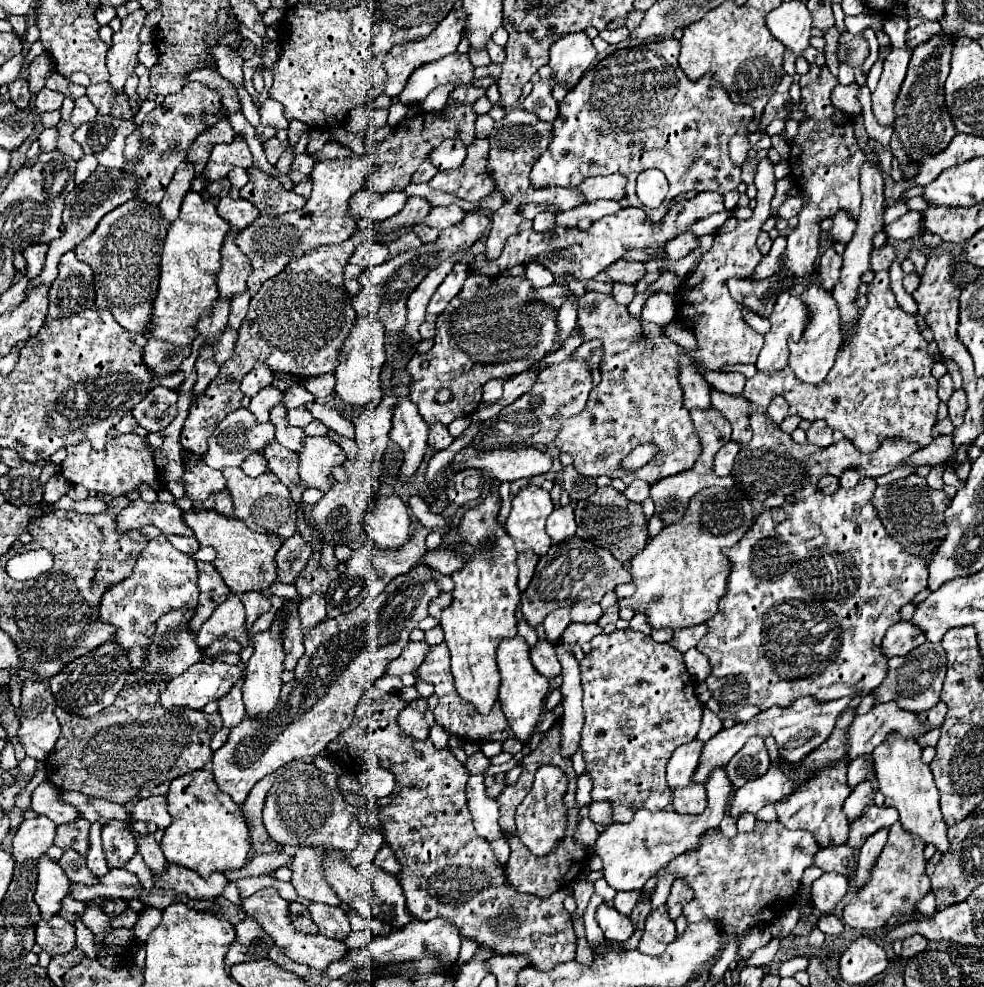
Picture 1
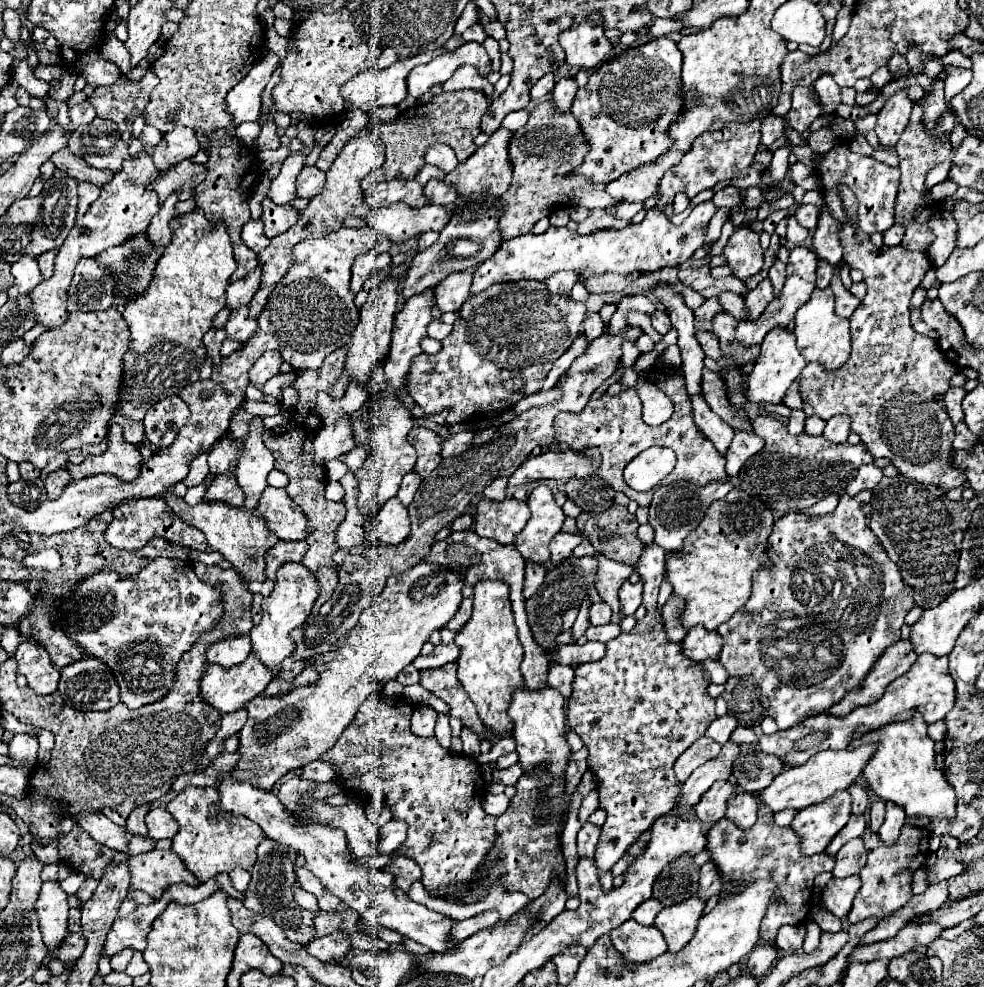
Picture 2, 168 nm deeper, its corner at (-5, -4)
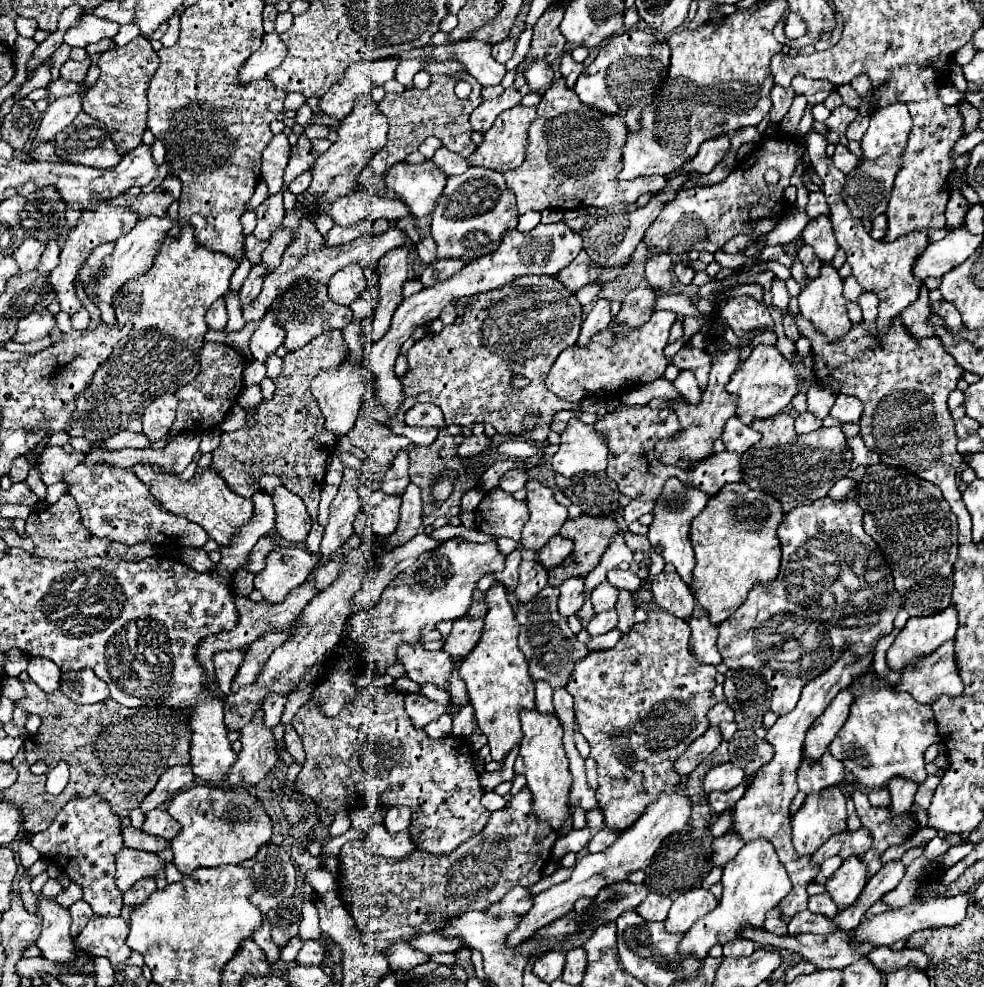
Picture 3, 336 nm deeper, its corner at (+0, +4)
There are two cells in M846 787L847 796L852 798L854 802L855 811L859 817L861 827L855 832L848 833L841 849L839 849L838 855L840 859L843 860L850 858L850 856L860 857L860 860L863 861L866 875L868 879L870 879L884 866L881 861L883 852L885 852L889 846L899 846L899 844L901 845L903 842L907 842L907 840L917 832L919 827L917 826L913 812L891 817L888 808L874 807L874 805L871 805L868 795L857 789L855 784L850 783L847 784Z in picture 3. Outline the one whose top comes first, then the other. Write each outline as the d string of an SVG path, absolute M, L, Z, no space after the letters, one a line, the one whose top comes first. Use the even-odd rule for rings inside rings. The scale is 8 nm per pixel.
M847 784L847 796L852 798L856 814L862 828L870 832L871 848L860 857L868 879L875 876L884 866L881 855L889 846L899 846L907 842L918 830L913 812L891 817L888 808L871 805L866 793L862 793L855 784Z
M858 828L855 832L848 833L848 836L843 841L838 855L840 859L845 860L850 856L861 857L869 848L871 848L871 835L866 828Z

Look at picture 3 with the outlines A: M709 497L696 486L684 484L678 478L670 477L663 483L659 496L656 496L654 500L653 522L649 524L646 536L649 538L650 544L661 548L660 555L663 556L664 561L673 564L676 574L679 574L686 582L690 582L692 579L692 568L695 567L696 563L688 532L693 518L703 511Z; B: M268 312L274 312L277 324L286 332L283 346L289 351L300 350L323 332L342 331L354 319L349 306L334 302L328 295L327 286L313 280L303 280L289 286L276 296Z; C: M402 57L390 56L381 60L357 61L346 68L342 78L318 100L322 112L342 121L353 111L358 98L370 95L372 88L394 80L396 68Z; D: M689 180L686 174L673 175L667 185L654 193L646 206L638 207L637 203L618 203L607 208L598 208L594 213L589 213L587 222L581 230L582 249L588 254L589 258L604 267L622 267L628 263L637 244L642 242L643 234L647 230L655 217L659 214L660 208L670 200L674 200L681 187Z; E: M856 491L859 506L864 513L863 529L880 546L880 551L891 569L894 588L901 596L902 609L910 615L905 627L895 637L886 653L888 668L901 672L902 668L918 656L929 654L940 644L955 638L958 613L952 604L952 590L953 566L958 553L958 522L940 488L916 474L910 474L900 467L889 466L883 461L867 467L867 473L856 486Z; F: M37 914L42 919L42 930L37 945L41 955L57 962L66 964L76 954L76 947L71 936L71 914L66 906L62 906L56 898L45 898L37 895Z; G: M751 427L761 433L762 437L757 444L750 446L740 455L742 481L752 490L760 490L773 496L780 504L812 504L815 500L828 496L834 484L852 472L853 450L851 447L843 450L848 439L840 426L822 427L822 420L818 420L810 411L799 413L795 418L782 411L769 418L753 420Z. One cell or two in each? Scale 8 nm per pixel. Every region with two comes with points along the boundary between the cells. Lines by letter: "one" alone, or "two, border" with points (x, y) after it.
A: one
B: one
C: one
D: one
E: two, border (951, 603), (929, 614), (912, 615), (910, 617)
F: one
G: two, border (794, 418), (793, 427), (799, 433), (821, 427)

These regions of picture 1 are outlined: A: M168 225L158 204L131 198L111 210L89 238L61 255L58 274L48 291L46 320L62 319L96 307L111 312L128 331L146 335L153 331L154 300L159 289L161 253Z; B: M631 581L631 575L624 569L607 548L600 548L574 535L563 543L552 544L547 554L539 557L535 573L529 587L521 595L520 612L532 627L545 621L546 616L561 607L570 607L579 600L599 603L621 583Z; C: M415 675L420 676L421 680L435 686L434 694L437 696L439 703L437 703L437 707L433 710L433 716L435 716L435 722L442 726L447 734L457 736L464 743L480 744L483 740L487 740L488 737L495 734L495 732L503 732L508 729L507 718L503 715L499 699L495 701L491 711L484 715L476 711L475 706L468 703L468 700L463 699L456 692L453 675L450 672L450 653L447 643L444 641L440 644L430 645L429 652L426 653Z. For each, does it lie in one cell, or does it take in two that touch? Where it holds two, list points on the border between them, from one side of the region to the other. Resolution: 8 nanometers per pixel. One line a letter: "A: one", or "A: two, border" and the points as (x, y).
A: two, border (73, 251), (92, 272), (95, 305)
B: one
C: one

